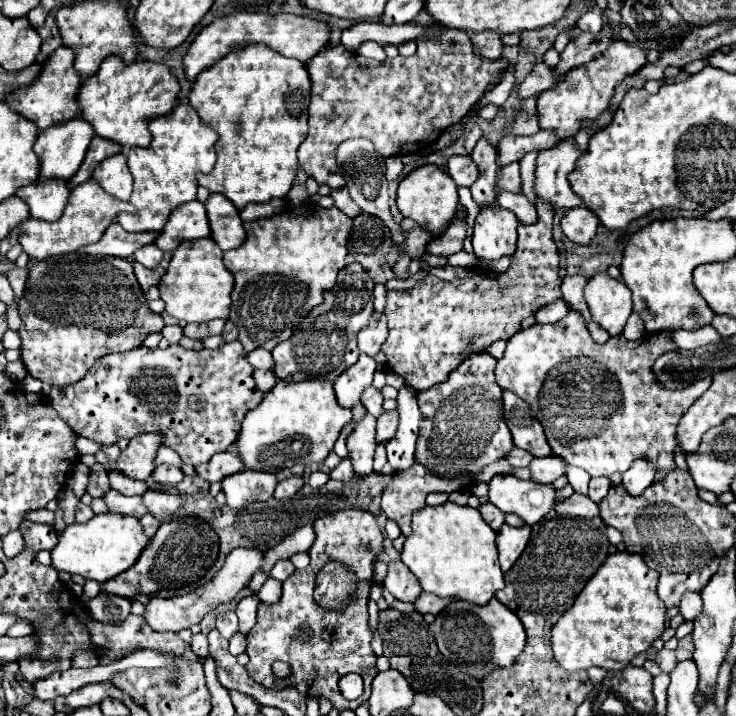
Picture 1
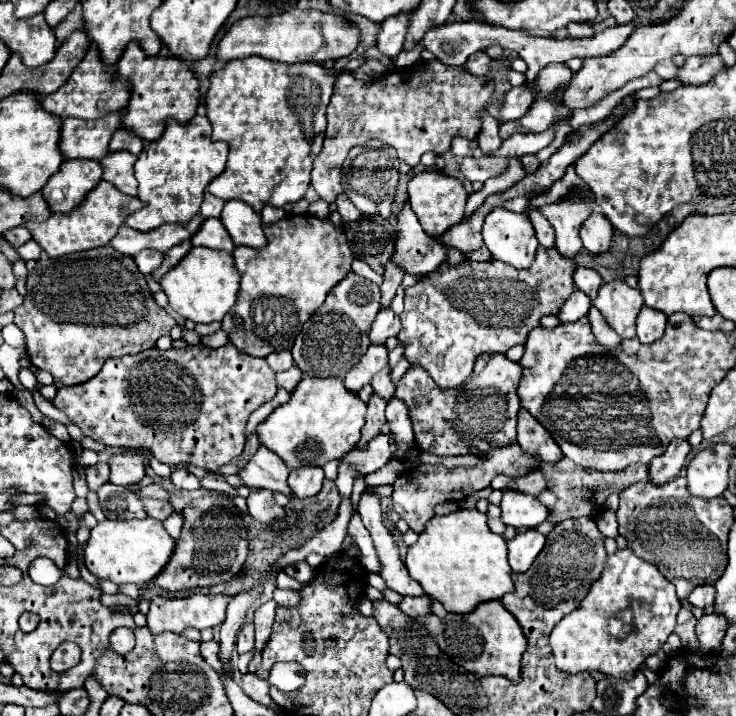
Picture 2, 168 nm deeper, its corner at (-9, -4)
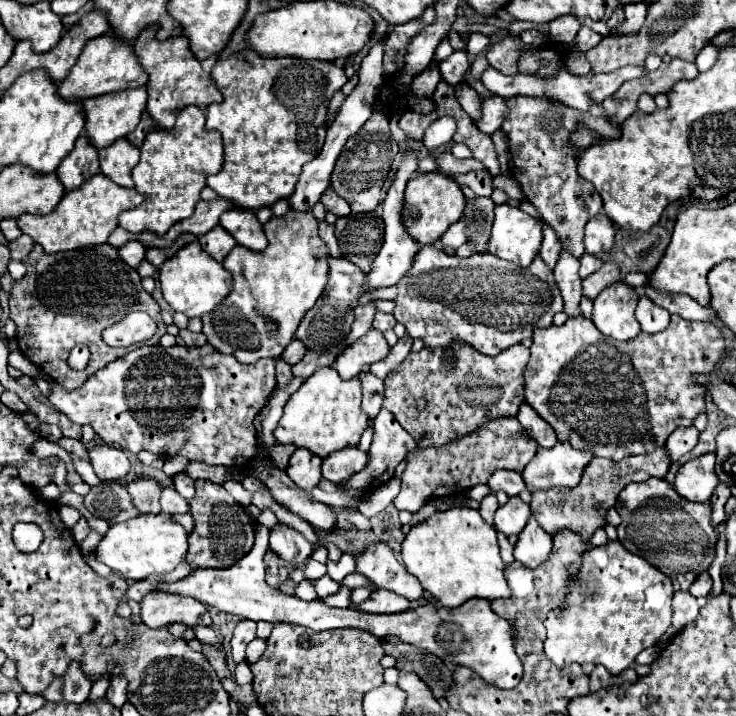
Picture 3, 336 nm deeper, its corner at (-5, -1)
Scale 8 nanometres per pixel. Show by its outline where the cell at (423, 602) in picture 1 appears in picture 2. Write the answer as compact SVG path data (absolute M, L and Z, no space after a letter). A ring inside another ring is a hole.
M428 595L422 597L404 597L400 603L400 609L408 615L408 617L424 617L432 613L432 599Z

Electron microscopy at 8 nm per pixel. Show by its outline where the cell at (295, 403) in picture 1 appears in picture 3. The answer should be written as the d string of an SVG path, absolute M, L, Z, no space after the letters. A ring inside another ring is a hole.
M318 368L286 402L284 416L280 418L274 436L282 444L296 444L296 448L306 448L316 456L326 458L330 452L356 446L362 432L372 426L372 420L364 416L360 402L362 390L358 378L342 380L334 368Z

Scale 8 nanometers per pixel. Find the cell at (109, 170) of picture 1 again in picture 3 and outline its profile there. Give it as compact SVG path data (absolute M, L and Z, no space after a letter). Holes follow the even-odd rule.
M120 138L120 140L116 140L116 144L110 144L108 148L100 148L98 152L100 152L102 174L106 174L118 186L134 188L132 168L138 164L140 148L130 144L124 138Z

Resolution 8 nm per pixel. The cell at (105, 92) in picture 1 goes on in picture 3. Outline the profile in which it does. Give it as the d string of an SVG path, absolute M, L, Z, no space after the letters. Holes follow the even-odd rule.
M146 28L134 40L134 50L136 50L140 64L144 66L144 70L150 76L148 84L146 84L146 88L148 88L148 112L158 122L160 128L172 128L180 110L190 106L190 104L208 106L212 102L222 100L222 92L216 88L210 74L206 74L202 70L200 62L196 60L196 56L192 56L192 50L190 50L186 36L178 34L178 36L172 36L164 42L160 42L156 38L156 28Z

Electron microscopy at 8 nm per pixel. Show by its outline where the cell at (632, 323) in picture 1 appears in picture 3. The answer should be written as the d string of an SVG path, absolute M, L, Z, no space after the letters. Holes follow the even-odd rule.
M640 296L640 300L638 300L636 318L638 318L642 330L648 332L648 334L662 332L662 330L668 326L668 322L670 322L668 310L656 306L656 304L654 304L650 298L646 298L646 296Z

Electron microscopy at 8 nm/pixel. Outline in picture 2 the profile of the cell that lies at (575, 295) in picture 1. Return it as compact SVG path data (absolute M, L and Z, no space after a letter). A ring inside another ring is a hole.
M578 267L574 273L574 285L576 285L576 289L584 291L590 299L596 299L598 287L602 285L602 277L594 269Z

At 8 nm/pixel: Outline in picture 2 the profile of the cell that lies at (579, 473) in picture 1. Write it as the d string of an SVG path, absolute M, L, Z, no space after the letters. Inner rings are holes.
M524 409L518 411L518 445L544 463L556 463L562 459L560 447L556 447L552 435L548 435L548 431Z

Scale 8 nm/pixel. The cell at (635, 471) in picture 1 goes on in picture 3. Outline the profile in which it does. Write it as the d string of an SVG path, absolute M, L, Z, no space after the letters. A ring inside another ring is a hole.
M688 426L688 428L676 428L670 436L668 436L668 442L666 442L666 448L668 448L668 456L678 462L684 454L688 454L696 442L698 442L698 430L694 426Z

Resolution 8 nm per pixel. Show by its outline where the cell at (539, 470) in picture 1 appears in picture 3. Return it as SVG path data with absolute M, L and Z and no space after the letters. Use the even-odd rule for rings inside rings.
M500 470L500 472L494 472L488 480L488 486L492 490L492 494L504 490L508 496L518 496L526 484L522 480L522 476L518 472L512 472L512 470Z

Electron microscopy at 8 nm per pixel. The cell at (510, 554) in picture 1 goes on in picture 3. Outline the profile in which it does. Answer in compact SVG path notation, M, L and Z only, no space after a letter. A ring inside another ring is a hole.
M532 516L526 528L518 536L518 544L514 548L514 558L528 568L540 566L552 550L552 536L542 530L542 526Z

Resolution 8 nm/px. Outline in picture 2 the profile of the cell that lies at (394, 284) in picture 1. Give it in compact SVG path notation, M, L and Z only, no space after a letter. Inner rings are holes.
M384 307L376 315L376 321L372 323L372 329L368 335L372 343L384 345L388 337L396 337L398 333L400 333L400 317L390 307Z

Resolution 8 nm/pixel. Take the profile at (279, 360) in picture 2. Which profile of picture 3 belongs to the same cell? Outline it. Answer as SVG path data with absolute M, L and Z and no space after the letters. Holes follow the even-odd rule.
M292 340L292 342L286 346L286 350L284 350L282 358L284 358L284 360L288 360L290 364L296 364L296 362L300 362L300 360L304 358L304 354L306 354L304 344L302 344L300 340Z

